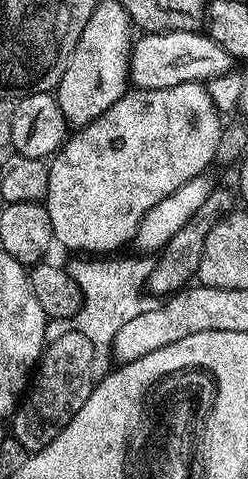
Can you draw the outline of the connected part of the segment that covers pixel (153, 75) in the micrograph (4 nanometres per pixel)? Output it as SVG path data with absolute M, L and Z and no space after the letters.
M168 30L166 32L147 32L134 39L131 48L129 78L140 90L160 90L173 88L186 82L206 83L207 79L232 69L230 54L211 39L210 33L194 30Z

